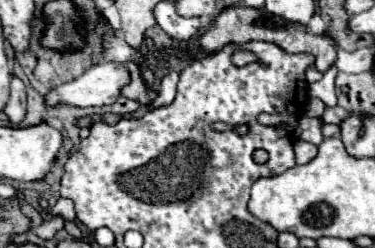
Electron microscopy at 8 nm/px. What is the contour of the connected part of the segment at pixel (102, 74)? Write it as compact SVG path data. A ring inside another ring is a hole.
M98 62L90 66L82 76L72 82L60 84L44 96L46 108L60 104L74 108L106 106L114 104L120 96L120 88L130 82L128 68L116 62Z

